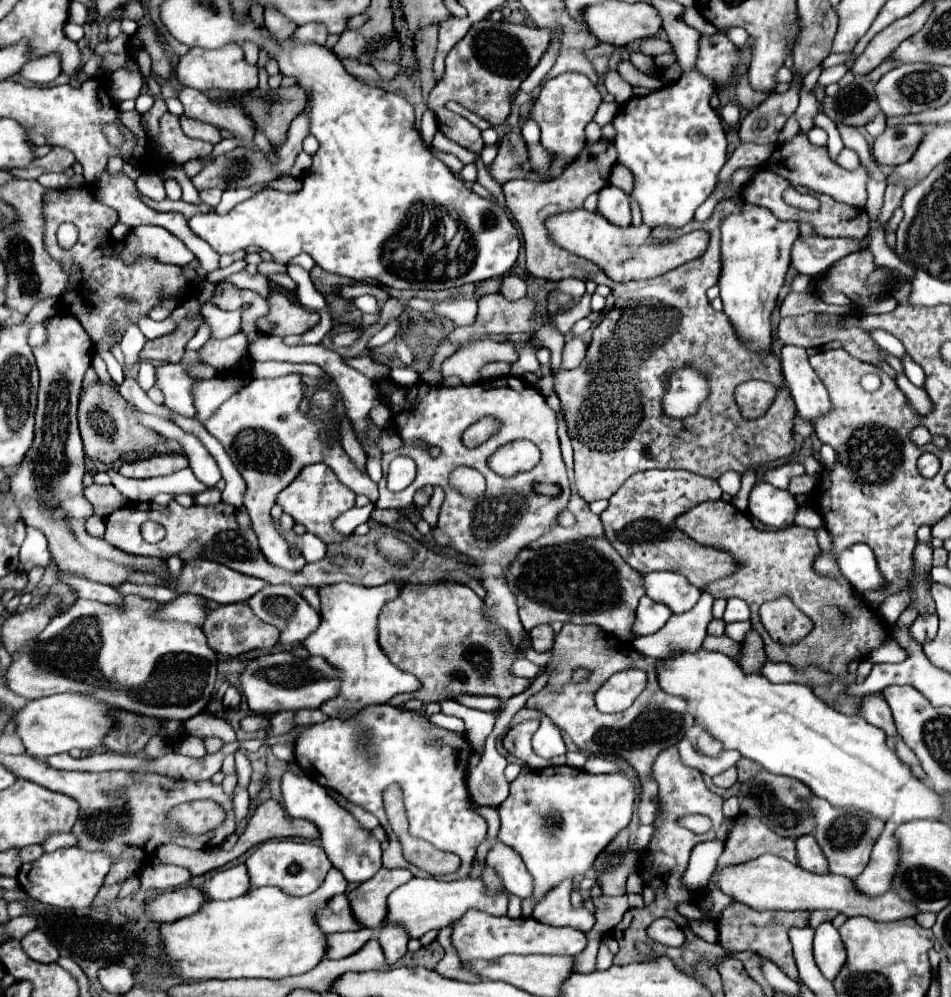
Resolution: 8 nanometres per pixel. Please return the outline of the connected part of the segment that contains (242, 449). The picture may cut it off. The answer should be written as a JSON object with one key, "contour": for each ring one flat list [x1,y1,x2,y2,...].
{"contour":[[290,374,284,378,250,378,250,384,246,384,240,392,236,392,234,396,230,396,222,406,208,420,206,420,206,430,224,446,224,450,228,452,228,456,232,458,232,462,238,462,238,472,242,474,242,478,246,480,246,500,244,506,248,508,254,532,258,534,258,544,260,550,264,554,264,558,278,568,290,570,290,572,298,572,304,568,306,560,302,556,292,558,288,554,288,542,284,538,280,538,280,534,276,534,276,528,272,526,272,518,270,518,270,508,276,504,276,494,282,492,296,476,302,468,314,464,314,462,324,462,328,464,336,476,356,494,364,494,368,496,368,500,374,504,378,500,378,486,376,482,370,480,370,476,364,470,358,470,358,466,350,460,350,456,344,452,344,448,340,446,338,440,330,438,328,432,334,430,334,408,336,408,336,396,328,390,318,390,312,398,310,410,308,414,300,412,300,402,302,402,302,380,298,374]]}

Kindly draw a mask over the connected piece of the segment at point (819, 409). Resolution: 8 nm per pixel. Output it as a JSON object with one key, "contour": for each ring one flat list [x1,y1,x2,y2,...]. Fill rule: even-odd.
{"contour":[[782,346,780,362,802,420,814,422,832,410,828,391,809,365,809,357,804,348]]}

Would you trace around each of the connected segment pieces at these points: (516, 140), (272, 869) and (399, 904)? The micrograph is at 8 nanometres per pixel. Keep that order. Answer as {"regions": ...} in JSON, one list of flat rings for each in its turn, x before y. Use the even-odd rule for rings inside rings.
{"regions":[[[508,133,498,144,498,153,489,170,495,181,501,185,513,179,525,178,522,165,527,160,526,144,522,137]],[[291,838,268,840,254,848,250,858,246,860,248,878,254,888,262,886,278,886,284,894,306,896,322,886,324,876,332,868,324,850,312,841,297,841]],[[412,878,410,882,402,884,388,896,388,912,386,912,386,924,384,926,402,926,410,938,420,938,428,930,434,928,444,928,452,922,456,922,468,908,480,908,490,912,492,916,506,916,506,906,508,906,508,894,498,894,498,896,486,896,484,884,480,878,462,878,456,882,440,882,434,878]]]}

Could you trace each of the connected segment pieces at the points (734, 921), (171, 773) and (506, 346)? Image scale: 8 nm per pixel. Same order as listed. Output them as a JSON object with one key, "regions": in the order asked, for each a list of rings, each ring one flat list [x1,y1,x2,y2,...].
{"regions":[[[712,880,708,883,708,891,713,901,712,918,713,920,718,920,718,923,716,923,718,942,722,944,722,948,724,948,726,952,752,950,752,952,762,954,764,958,772,960,788,978,792,978,792,980,795,981,800,979,793,958,788,931,792,927,802,928,808,926,809,911,757,911,739,902,732,903,732,898,720,892,720,890,714,886]],[[240,742,224,744,220,752,206,754,198,760,172,752,162,756,160,760,150,760,150,770,174,780,210,780,222,768,222,758,226,758,226,754,234,754,238,748]],[[490,338,484,340,472,340,458,348,456,354,452,354,442,364,442,376,458,376,462,384,476,384,480,380,480,370,484,364,504,360,508,364,514,364,518,360,518,346,524,342,494,342]]]}

